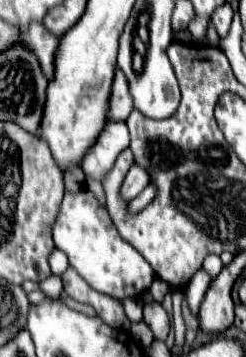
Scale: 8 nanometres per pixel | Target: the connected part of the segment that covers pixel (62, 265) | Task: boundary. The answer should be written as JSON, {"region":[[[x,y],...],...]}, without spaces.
{"region":[[[54,249],[50,255],[50,269],[54,275],[62,275],[68,269],[68,257],[64,255],[64,251]]]}

